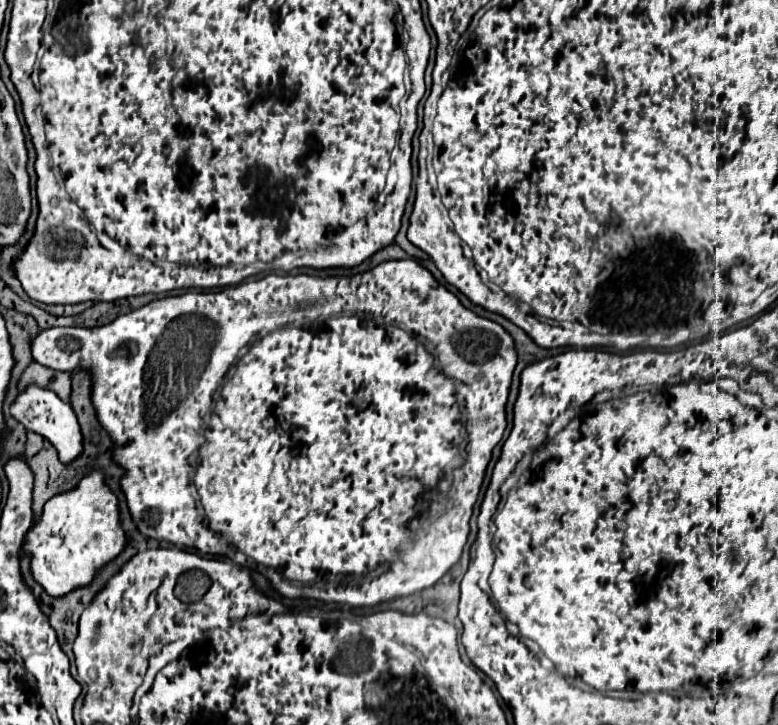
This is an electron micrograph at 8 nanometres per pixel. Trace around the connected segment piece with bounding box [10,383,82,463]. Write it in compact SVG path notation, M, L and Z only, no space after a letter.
M28 385L12 403L10 407L10 415L22 423L28 431L34 431L42 437L46 437L58 451L60 461L62 463L70 463L72 459L76 459L82 453L82 433L78 427L78 419L72 411L72 407L68 403L64 403L56 393L52 393L50 389L42 389L38 385Z

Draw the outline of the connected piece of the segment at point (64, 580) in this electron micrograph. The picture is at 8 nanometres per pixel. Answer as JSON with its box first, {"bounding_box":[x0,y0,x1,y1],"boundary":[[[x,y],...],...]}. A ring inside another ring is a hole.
{"bounding_box":[22,471,128,597],"boundary":[[[92,471],[82,477],[74,489],[54,495],[44,505],[42,519],[26,533],[22,551],[30,557],[34,581],[40,583],[50,597],[64,597],[80,587],[88,587],[98,571],[114,561],[126,545],[128,539],[120,523],[118,497],[106,485],[104,473]],[[90,527],[94,533],[90,533]]]}

